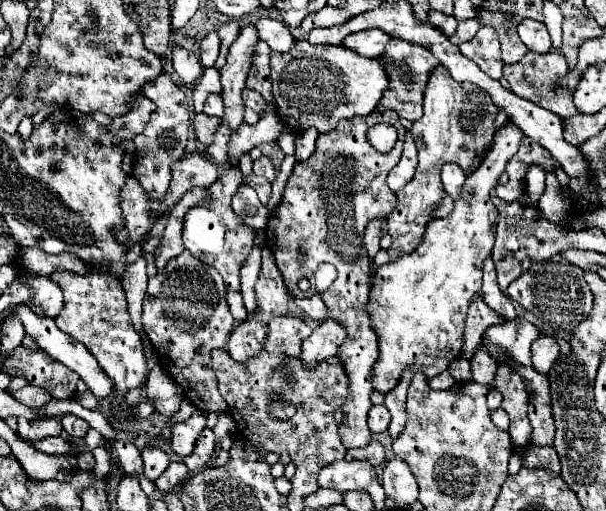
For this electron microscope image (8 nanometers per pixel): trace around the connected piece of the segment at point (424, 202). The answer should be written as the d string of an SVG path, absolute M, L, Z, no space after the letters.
M442 64L432 70L424 90L424 116L412 122L410 130L418 146L416 174L402 190L396 192L398 204L388 216L388 234L392 236L392 246L388 248L390 260L414 252L422 242L422 234L432 218L432 210L444 198L444 188L440 182L442 164L456 162L460 168L470 168L478 160L478 154L482 154L492 142L496 114L498 106L476 84L456 82Z

